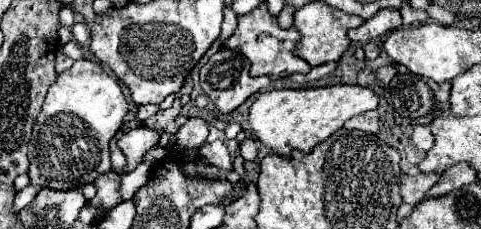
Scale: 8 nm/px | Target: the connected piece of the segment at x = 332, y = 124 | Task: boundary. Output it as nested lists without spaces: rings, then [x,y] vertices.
[[[338,84],[310,90],[270,90],[262,92],[250,106],[250,126],[256,138],[274,154],[290,156],[294,148],[308,154],[316,144],[340,130],[346,120],[374,108],[378,108],[378,96],[364,86]]]

